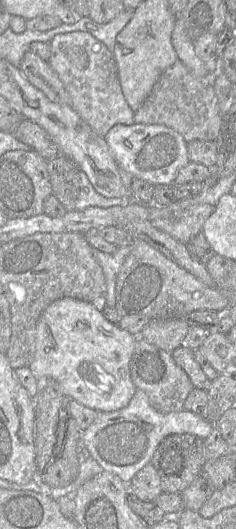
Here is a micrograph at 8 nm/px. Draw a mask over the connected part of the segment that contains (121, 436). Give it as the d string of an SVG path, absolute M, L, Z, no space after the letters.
M137 389L126 407L98 412L91 425L82 432L82 446L104 471L116 474L129 484L134 475L151 462L157 446L167 435L190 433L204 440L213 426L206 418L185 409L161 413L151 406L147 394Z

